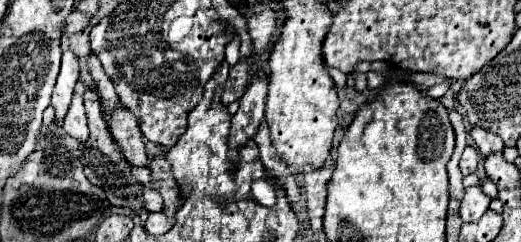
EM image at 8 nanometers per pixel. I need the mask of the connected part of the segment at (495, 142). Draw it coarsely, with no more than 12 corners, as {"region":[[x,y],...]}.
{"region":[[473,128],[477,150],[485,158],[503,150],[497,134]]}

